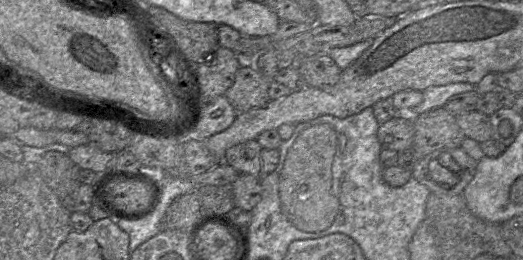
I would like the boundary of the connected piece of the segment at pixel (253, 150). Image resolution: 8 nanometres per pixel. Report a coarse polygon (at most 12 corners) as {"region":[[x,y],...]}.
{"region":[[256,140],[226,151],[224,163],[239,174],[260,177]]}

